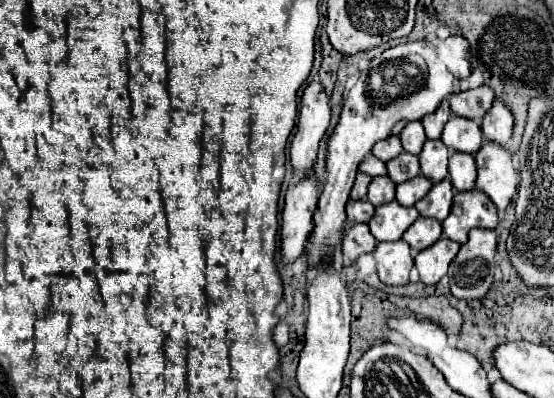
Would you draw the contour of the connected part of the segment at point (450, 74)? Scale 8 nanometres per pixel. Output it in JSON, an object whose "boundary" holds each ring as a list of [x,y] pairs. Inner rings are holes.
{"boundary":[[[434,36],[430,40],[388,48],[360,72],[356,84],[348,92],[348,100],[344,100],[340,122],[328,140],[328,178],[316,210],[316,230],[326,230],[326,236],[322,242],[316,242],[312,232],[310,266],[318,266],[324,256],[332,256],[342,238],[342,222],[346,218],[344,206],[362,158],[376,142],[400,134],[408,122],[432,114],[446,96],[460,92],[460,82],[470,76],[472,68],[468,56],[470,44],[464,36],[450,36],[446,40]]]}

